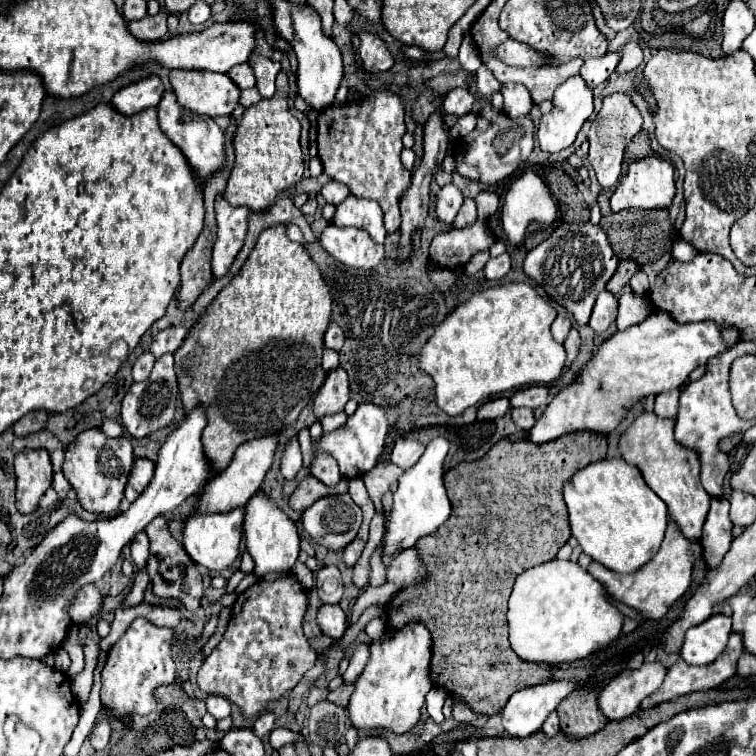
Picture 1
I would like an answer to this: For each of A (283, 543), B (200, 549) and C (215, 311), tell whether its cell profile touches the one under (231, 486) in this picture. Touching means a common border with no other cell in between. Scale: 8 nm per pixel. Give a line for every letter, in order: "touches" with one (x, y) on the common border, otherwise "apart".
A: touches (249, 498)
B: touches (217, 512)
C: touches (242, 444)

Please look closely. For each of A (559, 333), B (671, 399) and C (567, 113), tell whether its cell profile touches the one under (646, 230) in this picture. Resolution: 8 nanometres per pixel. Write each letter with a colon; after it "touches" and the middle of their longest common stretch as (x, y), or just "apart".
A: apart
B: apart
C: apart

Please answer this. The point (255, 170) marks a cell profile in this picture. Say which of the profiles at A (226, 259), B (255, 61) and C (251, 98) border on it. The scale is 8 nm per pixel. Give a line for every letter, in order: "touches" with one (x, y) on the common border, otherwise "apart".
A: touches (235, 205)
B: touches (274, 86)
C: touches (255, 103)

